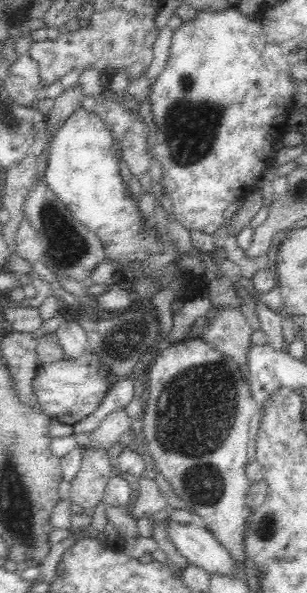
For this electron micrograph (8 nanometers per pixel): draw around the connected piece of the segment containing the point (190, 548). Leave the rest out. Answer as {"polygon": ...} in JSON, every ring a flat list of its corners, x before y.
{"polygon":[[168,520,166,527,169,538,188,563,205,569,209,574,233,574,235,561,222,543,201,523,195,521,181,525]]}

